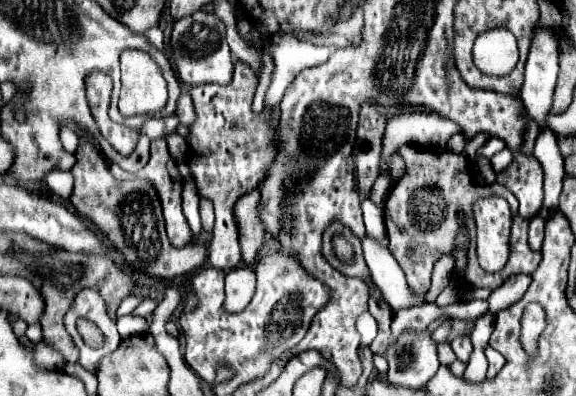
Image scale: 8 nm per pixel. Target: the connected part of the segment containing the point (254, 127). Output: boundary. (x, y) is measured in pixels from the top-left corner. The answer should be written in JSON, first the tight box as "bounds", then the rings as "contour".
{"bounds":[188,63,278,269],"contour":[[[234,63],[234,77],[230,85],[198,85],[190,89],[196,121],[188,125],[188,167],[196,181],[200,195],[214,203],[214,231],[210,239],[210,267],[234,269],[242,263],[238,231],[234,219],[234,203],[244,193],[256,189],[268,173],[270,163],[276,157],[278,133],[266,123],[262,115],[252,113],[252,97],[258,85],[258,75],[244,63]]]}

